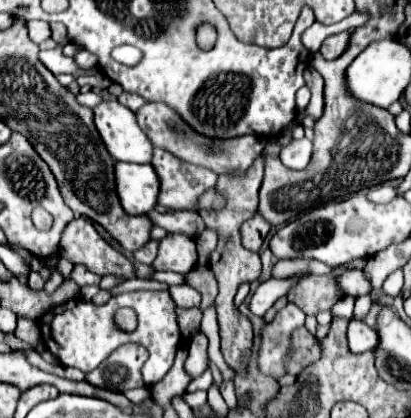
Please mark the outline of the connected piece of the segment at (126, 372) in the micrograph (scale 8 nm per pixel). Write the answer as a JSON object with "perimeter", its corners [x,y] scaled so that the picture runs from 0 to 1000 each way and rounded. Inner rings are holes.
{"perimeter":[[[307,821],[287,830],[263,854],[263,864],[253,864],[224,892],[214,892],[209,911],[224,916],[229,926],[287,935],[287,940],[302,940],[326,926],[345,926],[350,911],[341,883],[355,859],[360,859],[360,840],[345,825]]]}

